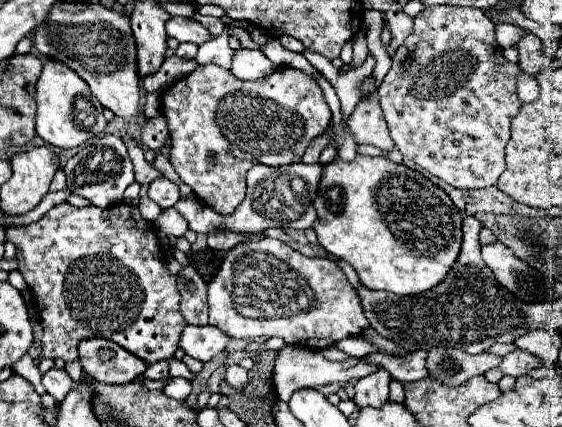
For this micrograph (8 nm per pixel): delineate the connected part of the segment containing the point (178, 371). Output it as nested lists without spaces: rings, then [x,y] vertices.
[[[171,357],[170,359],[168,359],[168,363],[170,377],[183,377],[187,380],[193,380],[193,378],[196,376],[195,373],[192,373],[187,368],[187,366],[182,362],[182,360]]]

